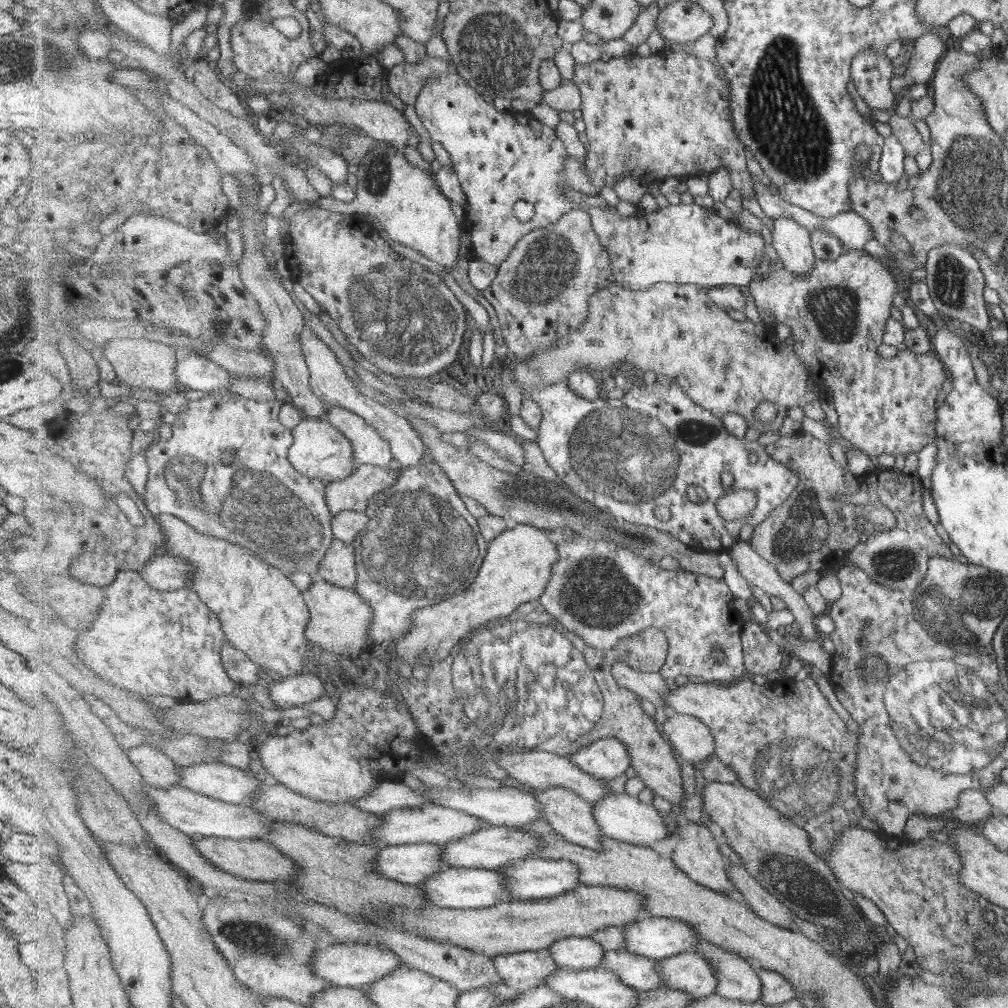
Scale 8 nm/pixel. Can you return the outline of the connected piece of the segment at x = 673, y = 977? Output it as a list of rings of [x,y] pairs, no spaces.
[[[696,951],[660,959],[659,974],[663,974],[665,987],[683,990],[698,998],[708,997],[719,988],[715,966]]]

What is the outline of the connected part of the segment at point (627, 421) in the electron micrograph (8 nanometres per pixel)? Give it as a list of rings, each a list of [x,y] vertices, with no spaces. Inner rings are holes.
[[[568,379],[555,384],[545,384],[543,388],[533,388],[528,398],[535,399],[542,406],[543,418],[537,431],[537,443],[542,448],[544,458],[577,497],[591,502],[591,506],[596,506],[620,520],[639,523],[661,532],[670,532],[675,539],[697,551],[726,551],[730,550],[733,544],[740,542],[739,536],[744,530],[741,530],[742,522],[730,521],[719,513],[719,498],[727,496],[733,490],[753,490],[760,504],[753,510],[750,522],[758,525],[773,515],[799,485],[797,473],[791,471],[791,467],[773,460],[765,452],[765,445],[760,444],[757,439],[746,440],[731,434],[723,425],[722,418],[695,402],[683,390],[683,386],[674,381],[666,384],[655,381],[651,385],[639,385],[639,390],[631,390],[627,398],[609,400],[606,397],[587,400],[571,390]],[[753,452],[760,458],[757,463],[750,461],[749,456]],[[723,472],[729,472],[734,476],[731,486],[723,486]],[[693,483],[707,491],[705,502],[697,504],[689,498],[688,488]],[[659,504],[671,509],[671,517],[665,522],[654,516],[655,506]]]

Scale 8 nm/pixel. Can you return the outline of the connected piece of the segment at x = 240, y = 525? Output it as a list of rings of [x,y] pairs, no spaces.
[[[211,392],[206,397],[189,401],[187,408],[175,414],[175,421],[170,427],[170,438],[164,442],[157,441],[146,452],[149,463],[148,482],[146,483],[147,506],[155,514],[171,512],[177,516],[183,516],[183,508],[185,508],[185,516],[191,514],[191,510],[193,510],[193,520],[187,518],[186,522],[191,522],[191,525],[195,525],[195,529],[198,531],[203,530],[203,534],[215,535],[215,538],[227,538],[229,542],[239,542],[239,546],[246,546],[247,549],[258,554],[259,558],[266,559],[268,563],[271,563],[271,566],[279,567],[279,570],[286,573],[292,569],[303,569],[318,578],[319,565],[323,565],[323,558],[327,557],[327,549],[331,549],[331,545],[335,544],[334,527],[332,526],[334,515],[331,514],[330,507],[327,506],[326,498],[328,482],[308,477],[307,474],[301,474],[291,464],[291,459],[288,456],[291,445],[294,444],[294,435],[291,429],[280,422],[283,403],[281,400],[245,398],[245,396],[230,392]]]

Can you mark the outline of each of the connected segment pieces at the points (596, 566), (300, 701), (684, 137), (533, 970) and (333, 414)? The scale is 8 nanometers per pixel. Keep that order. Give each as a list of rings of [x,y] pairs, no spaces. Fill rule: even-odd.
[[[573,534],[569,542],[566,538],[560,538],[556,535],[557,543],[559,543],[559,561],[555,563],[551,580],[547,581],[547,589],[539,598],[543,604],[549,620],[554,620],[563,625],[568,631],[572,631],[581,637],[585,644],[593,646],[595,649],[612,650],[619,646],[619,642],[625,642],[626,639],[639,637],[646,629],[651,627],[659,628],[666,633],[668,642],[670,643],[670,651],[666,659],[666,665],[660,670],[663,679],[672,681],[677,676],[700,676],[707,682],[726,682],[737,683],[737,678],[747,674],[744,664],[744,649],[742,646],[742,631],[745,624],[741,617],[741,612],[735,608],[736,596],[731,591],[730,586],[723,580],[713,578],[713,576],[700,575],[694,571],[686,571],[683,568],[677,570],[664,570],[657,563],[651,563],[649,558],[635,552],[633,549],[625,545],[621,545],[617,541],[611,539],[590,539],[581,534]]]
[[[308,669],[306,672],[284,677],[271,686],[270,700],[279,708],[301,707],[325,695],[325,684],[321,682],[318,671]]]
[[[677,47],[649,57],[627,54],[591,63],[576,63],[572,82],[582,94],[581,111],[589,140],[586,146],[589,162],[585,160],[584,164],[589,164],[592,183],[598,191],[605,184],[613,189],[615,177],[628,174],[655,182],[673,177],[709,176],[714,171],[727,168],[731,172],[733,189],[738,190],[741,197],[757,198],[755,182],[747,166],[750,154],[746,145],[735,135],[732,111],[729,111],[732,101],[727,96],[732,91],[729,91],[727,80],[719,74],[715,62]]]
[[[549,949],[498,954],[493,959],[503,981],[521,993],[528,988],[542,986],[547,975],[560,968]]]
[[[329,406],[326,418],[354,443],[358,464],[396,466],[390,442],[362,416],[343,406]]]

